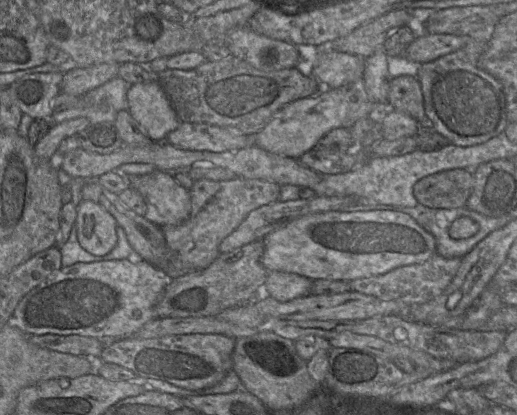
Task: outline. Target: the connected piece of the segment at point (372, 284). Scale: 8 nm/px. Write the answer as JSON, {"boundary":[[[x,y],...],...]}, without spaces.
{"boundary":[[[436,253],[423,263],[401,266],[377,276],[354,279],[349,285],[353,292],[372,295],[384,301],[421,304],[438,297],[448,287],[461,262],[462,258],[445,258]]]}

